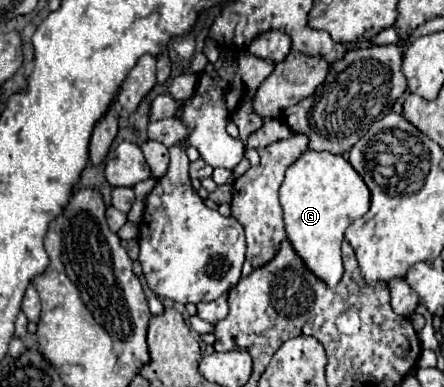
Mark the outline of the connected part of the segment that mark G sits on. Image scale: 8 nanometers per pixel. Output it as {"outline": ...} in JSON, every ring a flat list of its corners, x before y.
{"outline":[[304,152,288,170,280,186,286,234,294,252,308,270,326,286,336,286,342,278,342,240,346,228,370,208,370,192,358,172,342,156,330,152]]}

